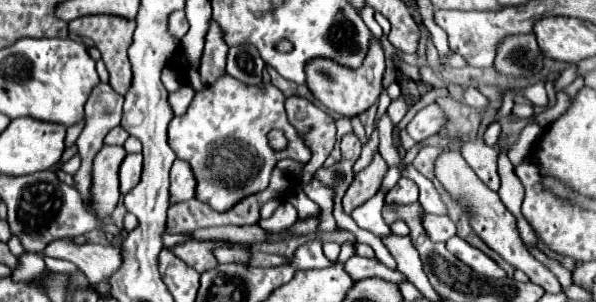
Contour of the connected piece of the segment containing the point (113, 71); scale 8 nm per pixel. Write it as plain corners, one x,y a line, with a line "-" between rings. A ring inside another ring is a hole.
85,16
69,22
69,32
77,36
87,36
95,42
95,48
101,52
103,62
109,70
109,84
117,94
125,94
131,86
131,64
127,60
127,48
133,38
133,30
135,30
135,22
119,16

